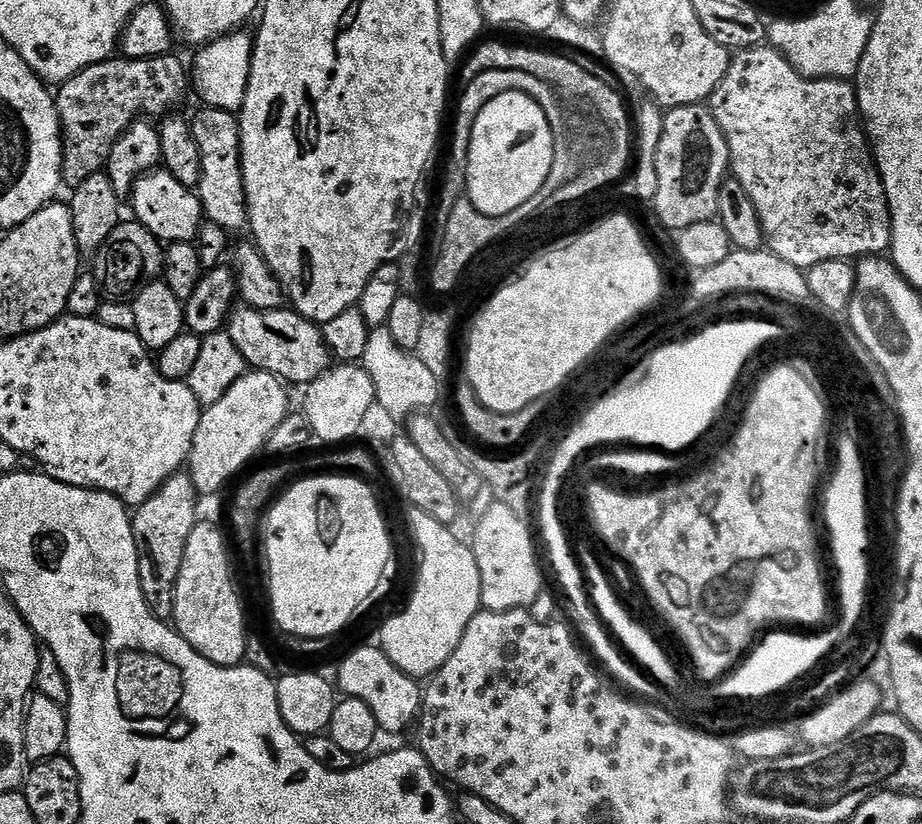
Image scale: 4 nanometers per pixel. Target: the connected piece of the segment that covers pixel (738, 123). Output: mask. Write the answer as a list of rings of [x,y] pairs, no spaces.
[[[771,46],[745,48],[737,51],[729,59],[728,69],[722,82],[718,82],[718,86],[711,94],[710,107],[713,118],[718,122],[722,134],[726,138],[731,175],[738,182],[742,182],[742,190],[746,190],[746,194],[750,194],[750,202],[754,202],[754,210],[758,210],[758,218],[762,222],[764,242],[768,251],[794,266],[809,270],[827,260],[852,262],[857,258],[876,258],[891,249],[892,209],[888,206],[888,195],[884,189],[880,172],[876,168],[876,161],[860,118],[855,83],[846,80],[811,80],[810,77],[794,70],[794,66],[790,66],[790,62],[777,48]]]

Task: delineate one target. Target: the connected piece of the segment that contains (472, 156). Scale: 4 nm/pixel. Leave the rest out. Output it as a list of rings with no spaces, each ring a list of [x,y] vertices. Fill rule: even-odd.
[[[504,92],[499,98],[494,98],[494,102],[486,102],[486,106],[482,106],[482,114],[478,114],[472,127],[468,147],[467,199],[487,216],[510,214],[518,210],[518,206],[536,200],[556,160],[558,145],[552,135],[554,129],[548,121],[548,115],[544,113],[542,106],[538,106],[538,102],[534,102],[526,94]]]

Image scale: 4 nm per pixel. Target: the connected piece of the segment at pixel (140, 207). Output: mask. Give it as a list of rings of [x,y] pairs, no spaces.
[[[153,170],[145,174],[142,178],[138,178],[138,182],[133,186],[130,193],[130,201],[132,200],[132,212],[135,223],[140,224],[146,230],[150,230],[150,234],[154,234],[156,239],[165,245],[177,244],[178,242],[193,243],[196,235],[200,233],[200,225],[204,223],[206,217],[204,207],[200,205],[200,197],[193,189],[182,186],[182,182],[178,182],[178,178],[174,178],[174,174],[163,170]]]

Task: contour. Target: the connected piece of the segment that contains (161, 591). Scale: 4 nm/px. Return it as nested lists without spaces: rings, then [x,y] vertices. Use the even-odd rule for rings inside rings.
[[[181,470],[131,513],[142,594],[146,598],[146,606],[150,606],[152,613],[165,622],[171,621],[176,611],[178,574],[182,570],[186,542],[198,523],[196,500],[198,493],[192,478],[187,471]]]

